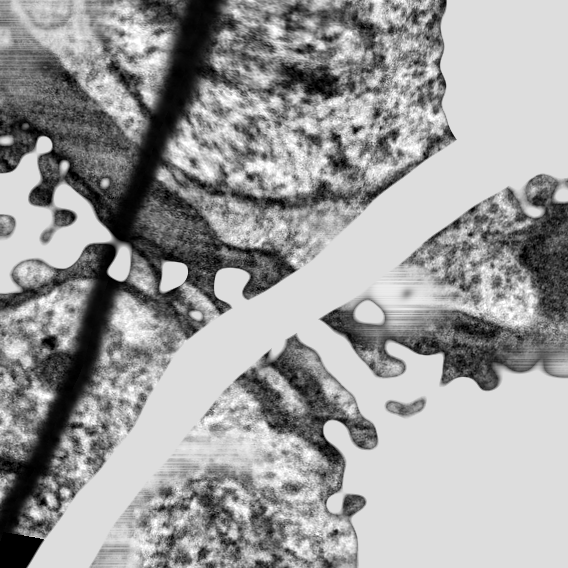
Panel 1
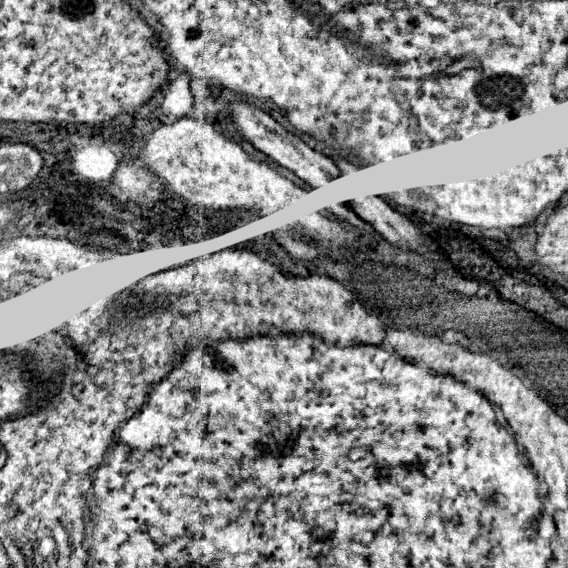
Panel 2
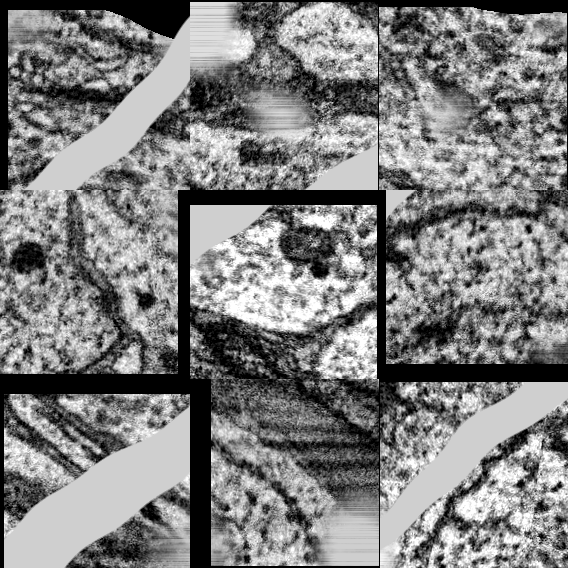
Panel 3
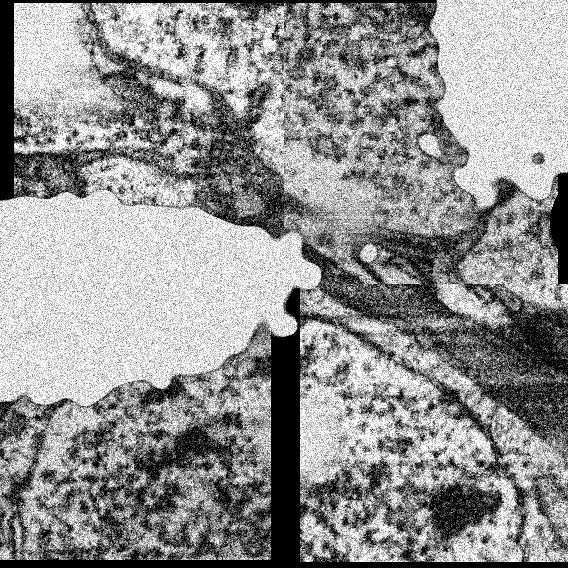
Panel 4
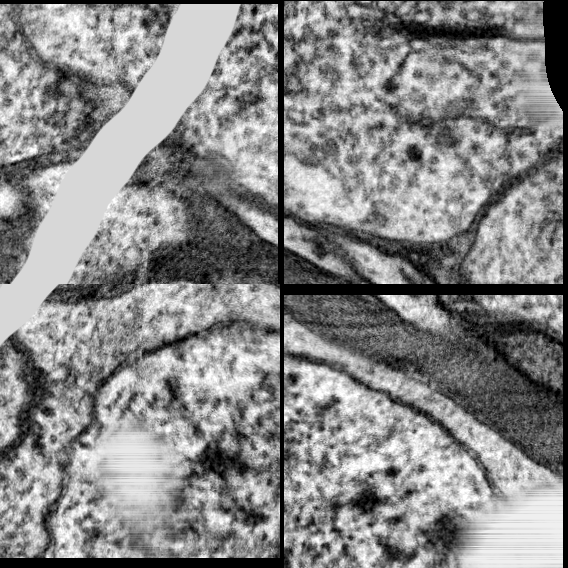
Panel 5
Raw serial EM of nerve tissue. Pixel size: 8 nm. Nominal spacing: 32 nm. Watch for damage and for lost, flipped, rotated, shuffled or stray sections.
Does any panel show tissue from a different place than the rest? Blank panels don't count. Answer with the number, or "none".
none

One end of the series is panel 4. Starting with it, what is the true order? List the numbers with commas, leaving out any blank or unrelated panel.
4, 5, 1, 3, 2

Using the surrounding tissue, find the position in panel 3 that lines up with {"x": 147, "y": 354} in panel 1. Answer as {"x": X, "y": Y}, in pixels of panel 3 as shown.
{"x": 123, "y": 405}

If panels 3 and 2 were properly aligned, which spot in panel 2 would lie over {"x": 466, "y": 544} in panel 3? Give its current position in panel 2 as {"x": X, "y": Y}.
{"x": 134, "y": 468}

